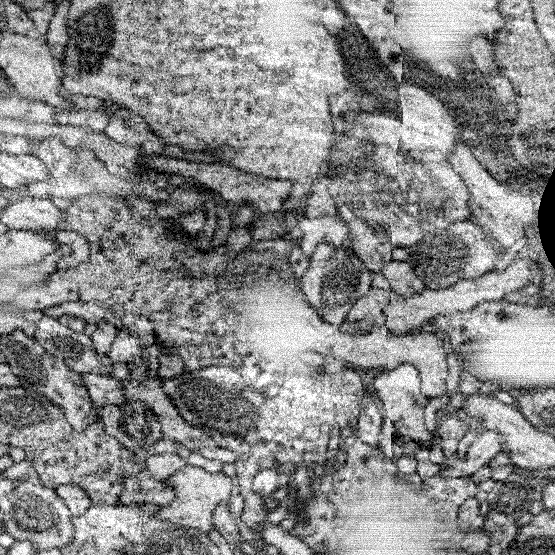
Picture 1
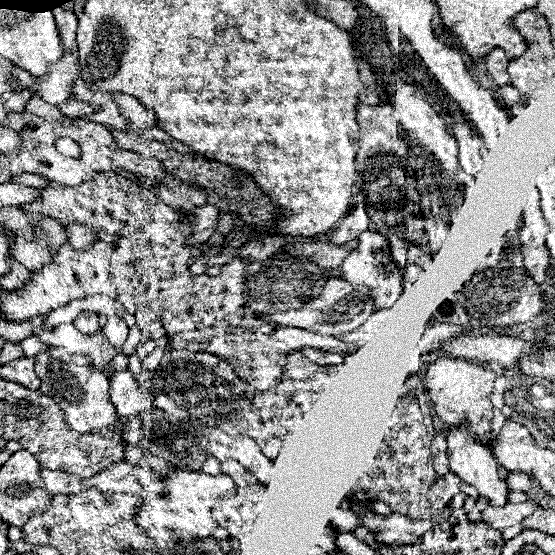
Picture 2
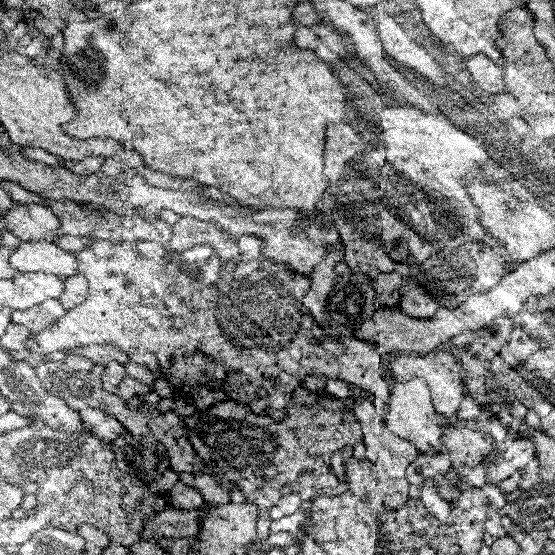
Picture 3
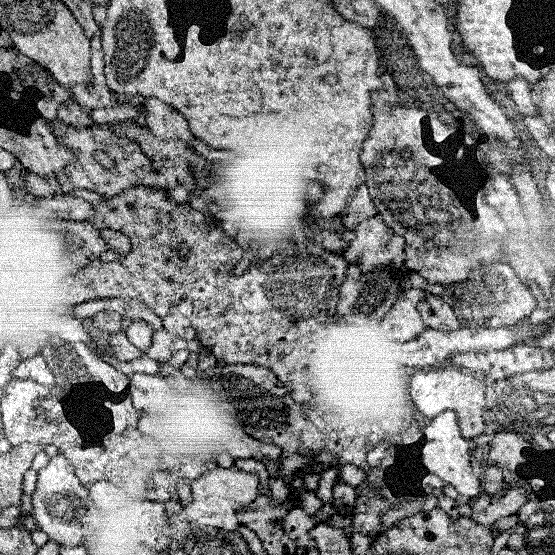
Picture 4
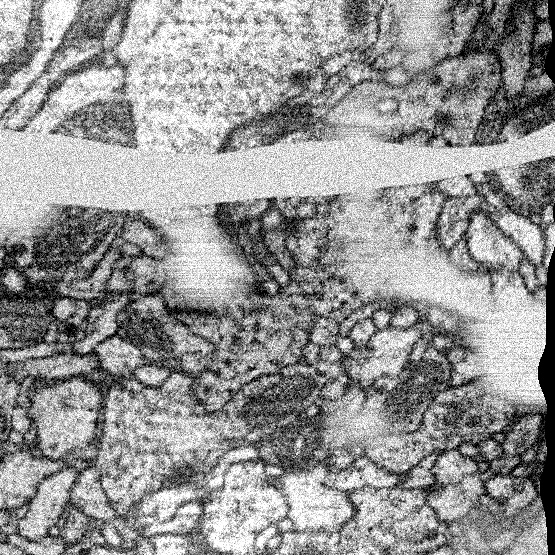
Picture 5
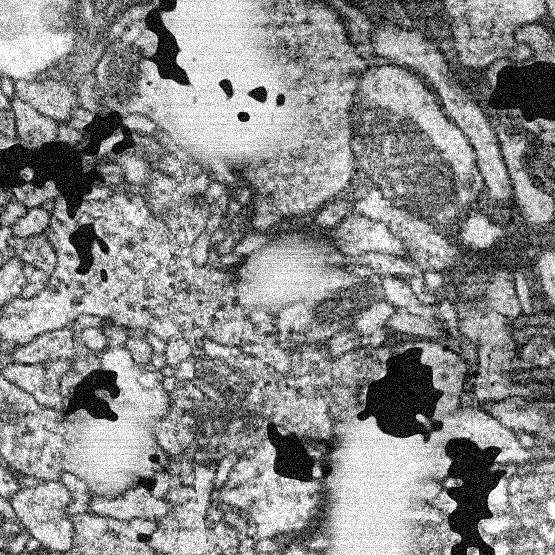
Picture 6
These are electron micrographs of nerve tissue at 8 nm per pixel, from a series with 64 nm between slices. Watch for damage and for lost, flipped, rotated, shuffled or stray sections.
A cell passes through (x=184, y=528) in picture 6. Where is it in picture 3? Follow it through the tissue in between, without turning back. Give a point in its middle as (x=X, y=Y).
(x=228, y=528)

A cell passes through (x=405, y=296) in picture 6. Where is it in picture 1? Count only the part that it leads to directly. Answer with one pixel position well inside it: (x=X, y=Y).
(x=333, y=230)

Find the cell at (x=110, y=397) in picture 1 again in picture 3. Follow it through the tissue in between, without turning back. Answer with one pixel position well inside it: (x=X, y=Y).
(x=105, y=429)

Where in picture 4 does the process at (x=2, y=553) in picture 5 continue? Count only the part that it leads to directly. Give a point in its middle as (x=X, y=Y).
(x=532, y=516)

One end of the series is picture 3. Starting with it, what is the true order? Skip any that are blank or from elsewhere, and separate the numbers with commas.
3, 1, 4, 2, 5, 6

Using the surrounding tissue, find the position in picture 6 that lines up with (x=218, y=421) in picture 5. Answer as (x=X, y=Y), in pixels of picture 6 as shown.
(x=286, y=390)

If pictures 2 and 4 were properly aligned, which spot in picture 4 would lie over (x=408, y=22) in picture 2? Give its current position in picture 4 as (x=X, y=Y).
(x=423, y=47)

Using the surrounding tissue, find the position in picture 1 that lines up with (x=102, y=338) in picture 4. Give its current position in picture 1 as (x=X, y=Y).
(x=63, y=340)

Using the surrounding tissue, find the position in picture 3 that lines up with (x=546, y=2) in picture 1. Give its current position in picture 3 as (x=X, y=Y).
(x=539, y=15)

